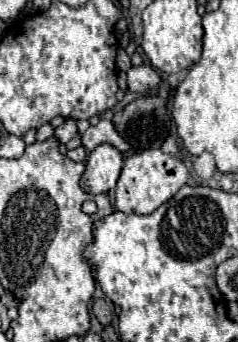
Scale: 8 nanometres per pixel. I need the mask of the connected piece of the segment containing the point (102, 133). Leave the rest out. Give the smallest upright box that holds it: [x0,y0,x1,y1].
[81,118,129,152]

